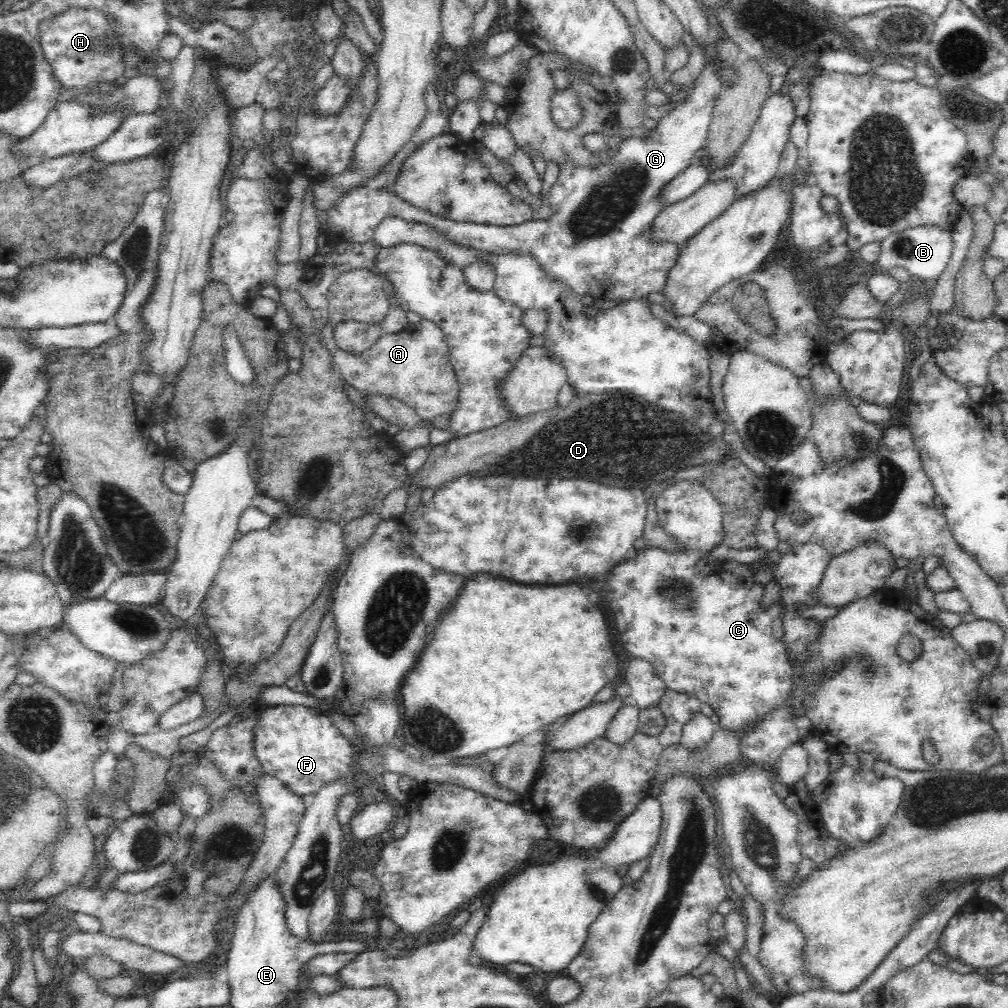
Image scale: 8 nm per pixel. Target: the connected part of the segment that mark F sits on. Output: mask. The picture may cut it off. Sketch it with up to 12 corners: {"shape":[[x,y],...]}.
{"shape":[[261,711],[254,753],[298,796],[353,770],[356,743],[327,712]]}

